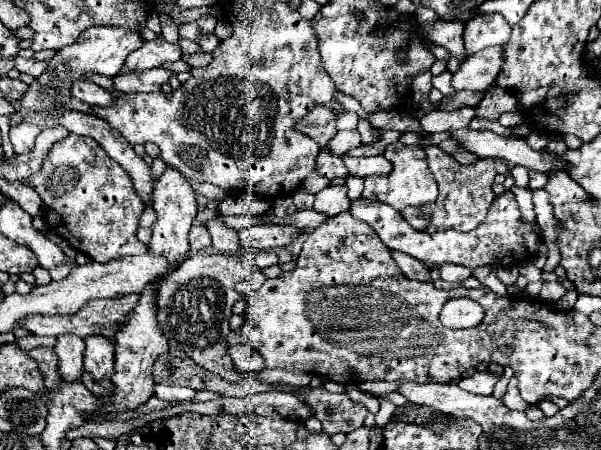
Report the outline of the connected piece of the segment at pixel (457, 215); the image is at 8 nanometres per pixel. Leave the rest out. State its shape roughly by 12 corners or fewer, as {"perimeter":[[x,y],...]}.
{"perimeter":[[425,146],[437,202],[401,216],[415,230],[469,232],[495,198],[493,160],[459,164]]}

